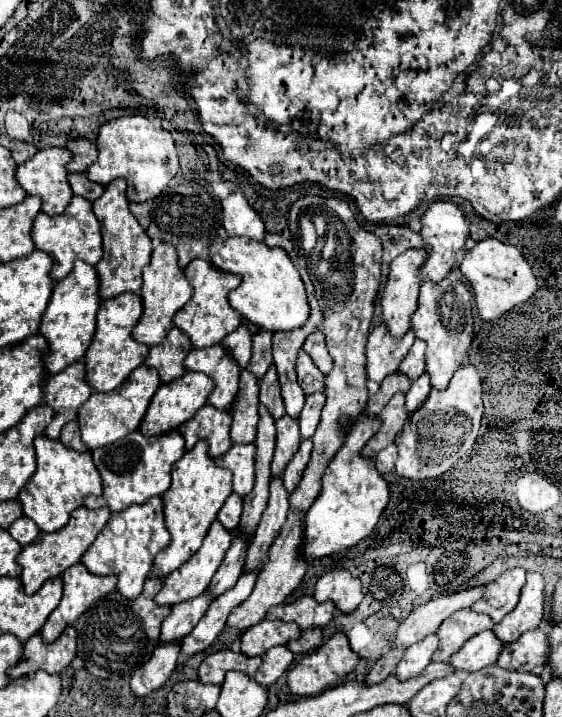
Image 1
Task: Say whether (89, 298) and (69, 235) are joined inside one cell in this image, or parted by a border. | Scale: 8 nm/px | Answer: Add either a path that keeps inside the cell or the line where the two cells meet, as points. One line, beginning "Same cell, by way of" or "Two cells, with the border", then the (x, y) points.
Two cells, with the border (56, 281), (61, 281), (62, 279), (64, 279), (64, 277), (67, 277), (72, 272), (72, 269), (74, 268), (75, 262), (77, 260), (96, 266)

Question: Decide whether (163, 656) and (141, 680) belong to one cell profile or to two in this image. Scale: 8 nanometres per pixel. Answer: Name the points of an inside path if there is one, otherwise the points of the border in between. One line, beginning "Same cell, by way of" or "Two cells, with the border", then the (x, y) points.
Same cell, by way of (152, 669)

